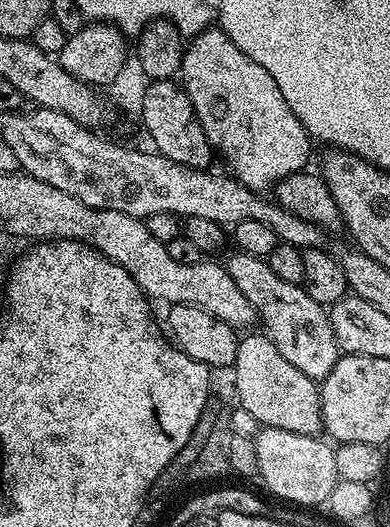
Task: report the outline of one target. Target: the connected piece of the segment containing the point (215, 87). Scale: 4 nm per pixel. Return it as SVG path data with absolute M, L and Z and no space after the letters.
M211 26L204 32L199 32L185 45L182 54L182 71L180 73L181 87L188 94L188 98L194 107L196 118L200 122L200 126L204 130L204 134L208 138L211 149L215 153L222 152L222 156L226 159L226 164L234 179L239 180L244 186L248 186L253 192L259 194L269 193L269 188L273 184L278 184L281 180L285 181L292 174L303 171L307 167L306 164L310 160L310 147L312 141L306 132L306 127L300 122L300 118L296 118L296 114L292 114L292 106L288 106L288 102L284 102L284 94L280 94L280 86L276 86L276 82L272 78L272 74L268 74L268 70L264 70L264 66L260 66L260 62L252 62L252 58L248 58L248 54L244 54L240 50L240 46L236 46L236 42L232 42L232 38L228 38L228 34L224 34L221 28Z

